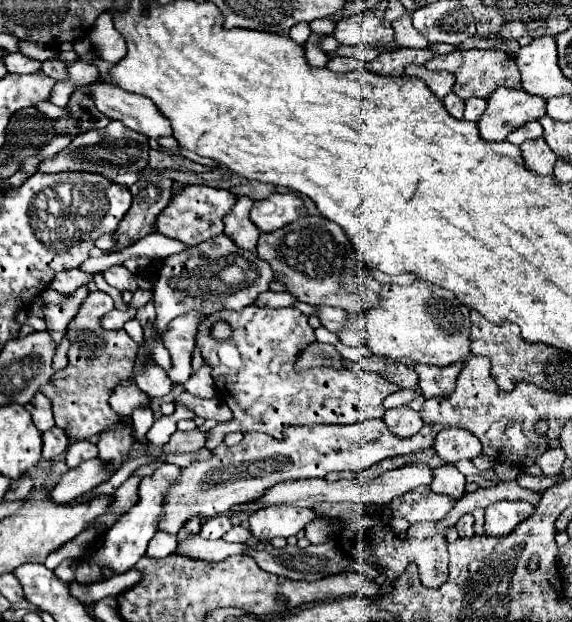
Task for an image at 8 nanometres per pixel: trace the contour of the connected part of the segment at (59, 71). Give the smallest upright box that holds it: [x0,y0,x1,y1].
[42,59,66,81]

